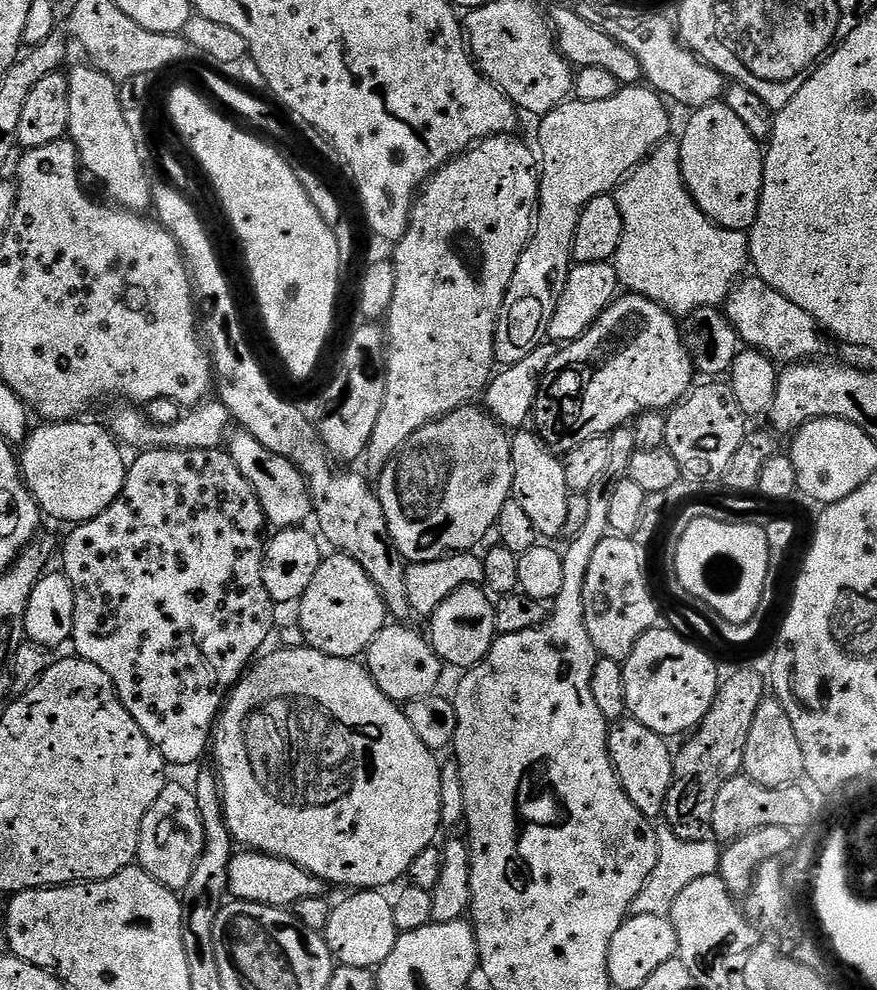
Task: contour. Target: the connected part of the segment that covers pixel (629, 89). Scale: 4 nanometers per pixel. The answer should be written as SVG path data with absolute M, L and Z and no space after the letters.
M624 86L618 94L614 94L614 98L606 98L602 102L582 102L581 100L572 98L563 104L559 104L554 110L550 110L539 121L540 129L536 132L536 140L540 143L538 147L538 171L540 173L540 196L536 200L536 215L532 226L532 236L528 239L528 245L524 247L524 253L518 258L518 266L514 270L514 278L510 278L510 286L504 295L502 302L502 310L500 315L496 317L496 333L494 334L494 350L496 351L495 363L500 366L509 364L517 364L522 362L522 358L526 358L526 354L530 354L538 345L545 343L546 333L548 331L548 323L556 309L558 298L564 289L564 283L568 277L568 269L573 263L572 259L572 243L574 242L574 230L578 226L578 218L582 214L582 210L586 206L586 202L590 202L590 198L598 198L599 196L607 196L613 190L620 187L622 181L629 174L636 171L645 160L652 154L652 149L657 144L669 139L668 132L668 108L659 92L647 86Z

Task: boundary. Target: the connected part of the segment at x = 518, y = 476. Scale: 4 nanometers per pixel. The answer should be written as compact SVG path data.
M520 430L511 437L512 442L512 495L522 506L526 518L534 522L537 537L560 536L566 526L570 489L565 480L564 461L553 452L535 431Z

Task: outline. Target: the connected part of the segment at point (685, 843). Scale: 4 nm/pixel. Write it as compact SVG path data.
M670 830L663 831L655 833L656 861L654 862L654 870L650 870L642 890L638 890L638 894L634 894L630 909L633 916L650 914L651 916L667 917L672 907L672 899L683 888L690 886L690 882L698 882L698 878L717 875L721 849L711 839L683 840Z

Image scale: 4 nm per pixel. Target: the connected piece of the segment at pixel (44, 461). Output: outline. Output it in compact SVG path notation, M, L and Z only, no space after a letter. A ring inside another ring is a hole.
M44 422L41 428L33 427L18 452L20 475L28 485L36 505L45 517L65 520L68 526L84 524L102 514L118 498L128 473L126 459L120 451L121 445L103 423L80 424L84 422Z

